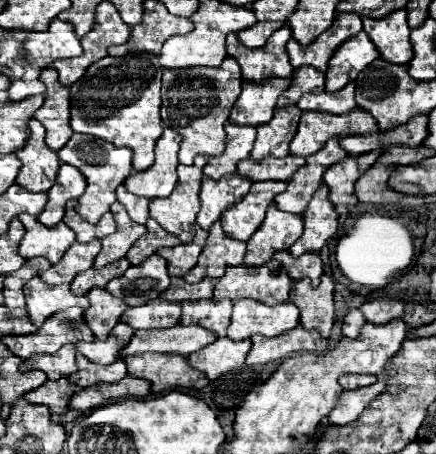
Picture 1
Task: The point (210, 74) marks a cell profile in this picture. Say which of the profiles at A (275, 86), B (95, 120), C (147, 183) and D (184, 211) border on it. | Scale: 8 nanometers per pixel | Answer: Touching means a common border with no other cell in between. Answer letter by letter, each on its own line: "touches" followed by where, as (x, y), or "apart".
A: touches (235, 101)
B: touches (160, 98)
C: touches (179, 142)
D: touches (193, 160)

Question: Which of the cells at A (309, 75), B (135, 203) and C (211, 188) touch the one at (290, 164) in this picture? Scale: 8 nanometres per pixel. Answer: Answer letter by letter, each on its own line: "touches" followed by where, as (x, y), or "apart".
A: apart
B: apart
C: touches (245, 177)

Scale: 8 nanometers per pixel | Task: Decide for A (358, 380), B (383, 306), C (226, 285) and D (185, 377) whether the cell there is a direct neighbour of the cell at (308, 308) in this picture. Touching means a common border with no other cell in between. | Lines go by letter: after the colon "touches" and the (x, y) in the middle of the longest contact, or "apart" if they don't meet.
A: apart
B: apart
C: touches (289, 292)
D: apart

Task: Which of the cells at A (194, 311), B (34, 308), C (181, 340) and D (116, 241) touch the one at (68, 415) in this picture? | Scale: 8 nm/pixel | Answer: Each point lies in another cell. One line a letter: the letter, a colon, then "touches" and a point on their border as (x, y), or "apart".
A: apart
B: apart
C: apart
D: apart

